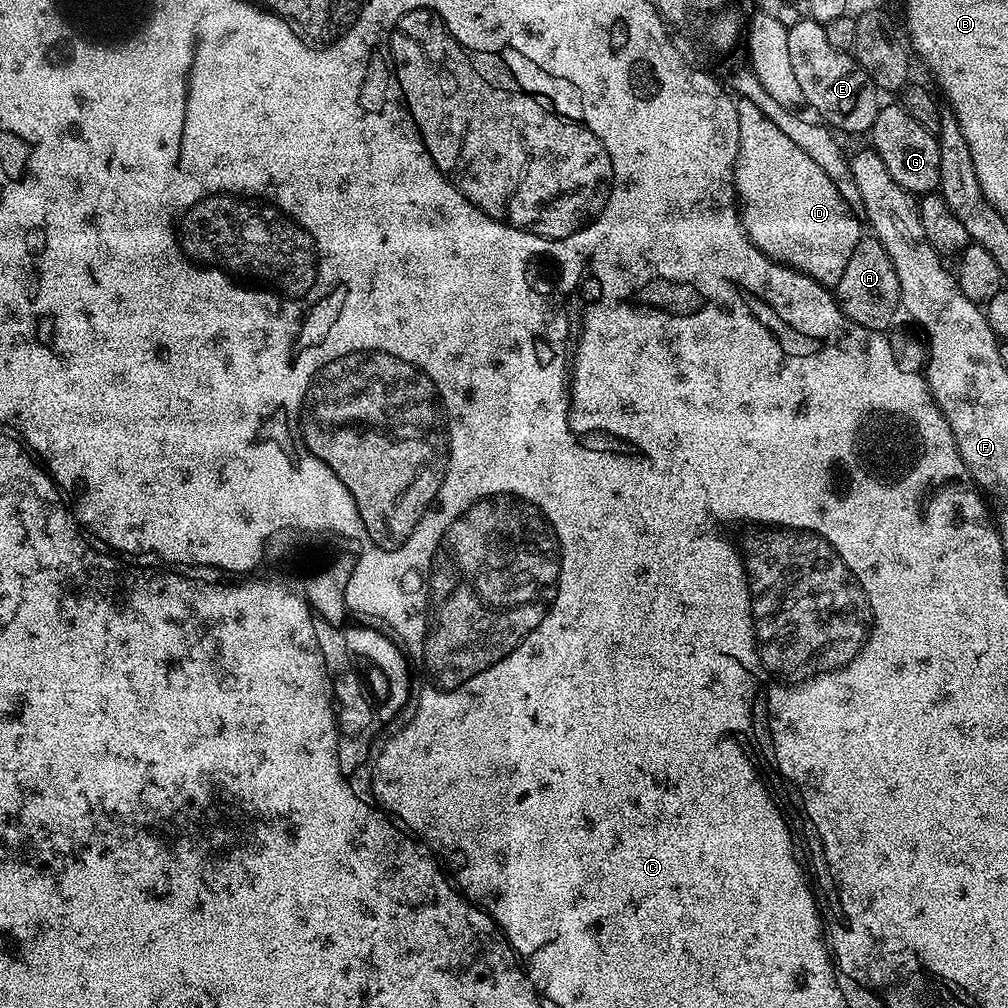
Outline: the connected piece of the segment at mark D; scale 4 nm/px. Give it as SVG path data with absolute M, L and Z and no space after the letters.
M737 99L736 109L740 145L732 183L736 189L740 222L748 241L776 263L787 264L795 272L814 278L825 288L835 289L846 270L846 262L850 262L850 254L854 254L854 246L858 246L860 241L861 217L852 211L842 194L838 194L838 186L830 182L830 174L825 174L792 139L782 134L782 130L778 130L778 126L774 126L774 122L754 106L754 102Z

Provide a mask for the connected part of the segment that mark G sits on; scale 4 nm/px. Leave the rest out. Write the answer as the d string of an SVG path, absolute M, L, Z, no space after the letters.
M885 103L880 109L878 118L874 118L874 126L870 133L871 151L875 152L882 162L886 162L886 170L890 170L890 178L898 182L905 190L913 194L932 194L940 186L940 163L938 162L938 139L927 132L899 103Z

